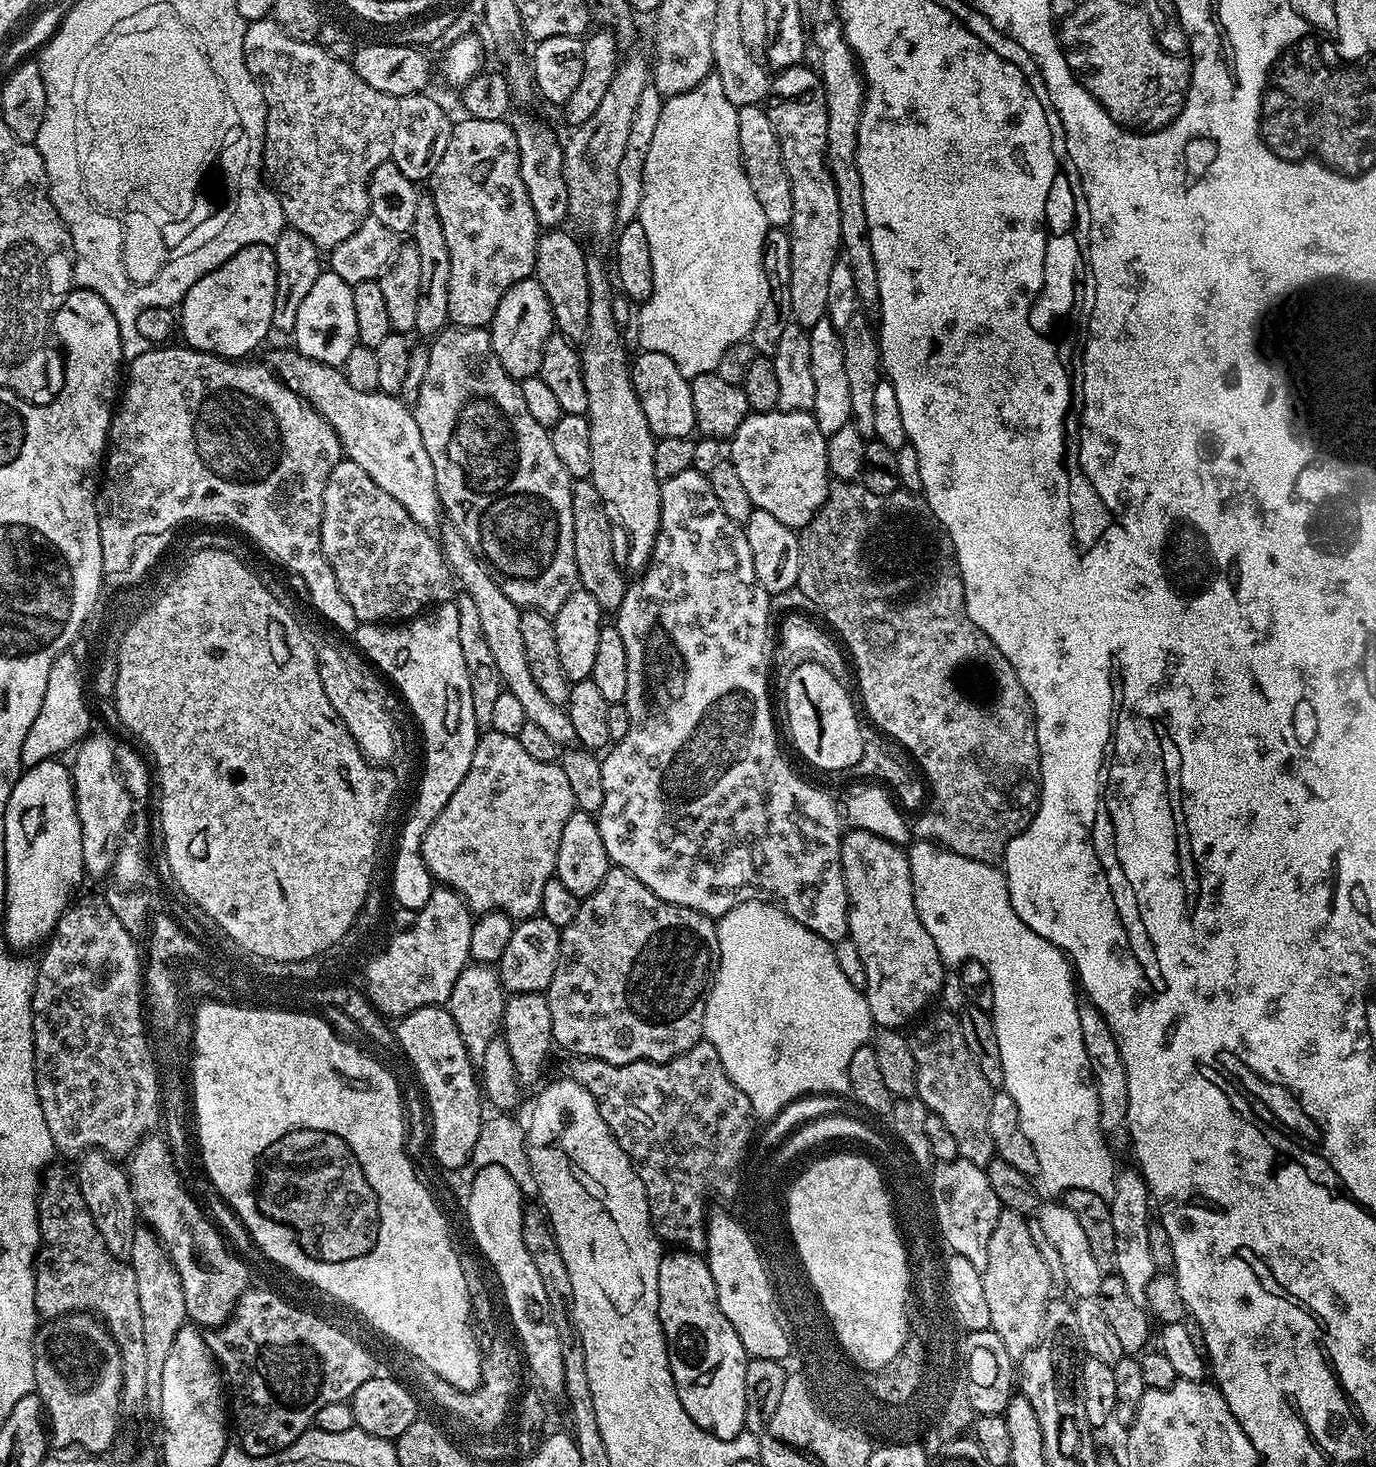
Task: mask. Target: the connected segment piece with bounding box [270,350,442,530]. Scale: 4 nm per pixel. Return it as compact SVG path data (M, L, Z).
M289 350L289 352L276 352L270 361L270 367L290 390L294 390L303 400L307 400L316 413L323 418L329 426L336 432L336 437L340 440L340 447L343 455L349 460L358 462L358 466L362 466L362 470L366 470L366 474L370 474L374 478L374 482L378 482L378 486L382 486L382 490L386 490L386 494L390 494L390 498L394 498L394 502L402 502L402 506L412 518L414 522L418 522L418 526L429 530L435 529L435 524L442 520L442 509L440 506L440 495L436 489L436 479L434 478L434 466L430 462L430 454L426 454L426 446L422 446L422 434L418 430L418 422L416 421L413 409L403 403L403 401L395 396L388 396L385 392L379 390L375 392L367 392L366 390L354 390L354 386L350 386L350 382L346 382L343 371L340 368L332 368L329 364L322 362L314 362L308 360L301 352Z

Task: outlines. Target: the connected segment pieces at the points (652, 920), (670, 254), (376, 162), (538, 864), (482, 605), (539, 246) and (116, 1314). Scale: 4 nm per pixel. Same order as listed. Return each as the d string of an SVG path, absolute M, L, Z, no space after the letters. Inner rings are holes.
M609 867L606 878L602 878L598 890L581 899L578 914L574 914L574 922L570 922L570 926L563 928L560 934L558 962L554 970L554 978L546 993L550 1006L552 1039L559 1047L561 1044L566 1051L573 1052L571 1055L576 1058L594 1058L611 1064L629 1064L639 1060L665 1064L675 1056L690 1050L695 1044L701 1043L708 991L712 989L712 983L716 980L718 962L719 942L713 917L703 916L698 910L690 910L666 902L654 895L649 888L642 886L642 882L638 882L638 878L634 878L634 874L630 874L625 868Z
M710 74L694 90L686 90L686 94L669 96L662 106L662 114L658 118L658 126L654 129L654 139L650 142L650 154L646 154L644 167L644 185L642 186L642 206L639 222L642 230L646 230L646 238L650 241L650 266L652 267L652 293L639 305L640 325L636 328L636 336L640 339L640 348L646 352L666 354L674 366L689 378L698 374L715 372L722 354L730 350L740 340L748 340L752 335L754 322L758 322L758 314L768 297L768 283L764 273L764 239L769 224L766 214L762 214L762 206L758 198L754 198L754 190L750 190L750 178L746 178L744 167L740 161L738 146L738 114L736 107L722 94L722 82L715 74Z
M272 18L251 21L244 30L244 65L250 70L250 74L256 77L260 89L264 91L264 105L268 108L268 121L264 127L263 175L270 181L277 198L282 202L285 221L302 234L306 234L306 238L310 238L310 242L314 242L317 248L331 250L338 246L338 242L346 242L346 238L350 238L350 234L354 234L354 230L358 230L358 226L362 226L362 222L370 215L368 180L374 174L374 170L391 157L397 97L382 94L382 90L374 90L374 86L368 86L366 82L362 82L362 78L358 78L347 59L333 54L328 48L319 48L318 45L316 42L290 38L290 34L286 34L282 26L278 26Z
M488 730L477 739L474 758L470 758L470 770L466 770L466 778L462 778L458 790L450 794L450 802L442 806L442 814L438 814L438 818L434 818L434 822L423 829L424 840L419 841L420 856L426 862L433 881L439 882L445 888L454 889L473 913L505 912L517 921L527 920L528 917L537 915L540 911L542 886L546 886L546 882L553 879L558 846L562 842L562 830L566 830L566 822L575 811L577 807L574 802L574 790L570 790L570 782L564 771L560 769L559 763L537 762L535 758L530 758L530 754L526 754L526 750L522 750L522 742L517 737Z
M445 527L445 532L438 536L440 550L444 554L444 560L448 563L453 577L462 587L463 595L474 598L478 614L482 621L482 631L486 633L486 642L490 645L490 654L494 654L494 662L498 665L498 674L502 678L506 691L518 698L522 710L526 710L526 718L534 722L534 726L541 728L549 738L554 738L557 746L568 746L575 741L574 725L570 723L567 711L561 705L550 702L542 690L538 690L538 684L534 682L534 676L530 674L530 666L526 662L526 646L522 642L522 622L520 613L522 609L506 594L502 594L502 586L494 582L489 565L475 552L466 546L466 538L458 534L454 527Z
M557 226L545 231L536 242L536 271L534 278L546 290L546 298L552 307L552 319L559 335L569 338L583 337L588 328L588 315L590 314L590 290L586 282L586 255L585 249L580 249L580 244L568 232L563 232L563 227Z
M55 1168L43 1177L36 1209L36 1216L40 1219L34 1290L37 1313L51 1318L66 1316L73 1310L87 1310L99 1317L120 1351L123 1395L136 1402L143 1401L146 1394L146 1357L134 1270L127 1261L114 1258L114 1254L106 1250L106 1242L102 1242L102 1234L98 1234L98 1226L94 1226L86 1198L82 1198L80 1185L69 1173L67 1176L62 1169Z

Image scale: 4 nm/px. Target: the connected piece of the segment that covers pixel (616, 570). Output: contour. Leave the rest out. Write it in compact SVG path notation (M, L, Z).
M591 479L572 481L570 506L574 510L574 562L579 587L595 598L601 610L619 610L622 598L628 592L629 581L624 580L626 572L621 561L620 564L616 561L616 536L612 533L609 509Z

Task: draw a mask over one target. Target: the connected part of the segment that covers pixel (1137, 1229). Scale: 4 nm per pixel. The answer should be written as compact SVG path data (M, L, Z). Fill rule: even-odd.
M1121 1167L1116 1173L1114 1194L1108 1209L1114 1222L1114 1262L1115 1275L1126 1282L1126 1290L1134 1302L1144 1304L1147 1298L1147 1287L1158 1273L1154 1266L1154 1258L1150 1254L1150 1230L1148 1225L1148 1204L1150 1208L1150 1193L1148 1183L1135 1167Z

